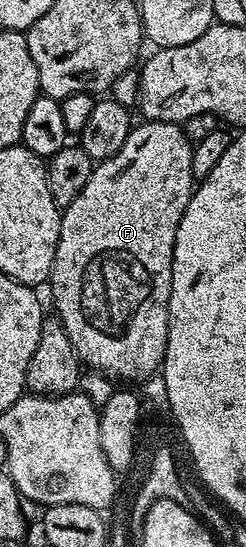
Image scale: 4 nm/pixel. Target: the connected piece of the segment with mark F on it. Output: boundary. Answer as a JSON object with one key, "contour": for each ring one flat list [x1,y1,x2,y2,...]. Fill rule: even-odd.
{"contour":[[147,120,133,125,130,136,126,136,126,144,122,144,119,152,114,152,110,160,99,163,93,169,90,180,86,180,86,188,74,196,72,203,63,207,60,215,60,235,58,236,58,248,54,252,54,264,52,265,52,302,56,305,55,317,59,318,62,328,66,328,66,336,70,336,70,344,74,344,76,355,85,367,93,371,99,371,111,380,121,378,121,383,136,384,139,380,147,380,153,377,163,367,164,353,168,343,168,305,170,304,170,292,172,291,172,257,174,256,174,240,178,232,178,224,186,212,186,204,192,198,194,179,192,177,192,148,184,135,183,125,174,122,150,122]]}

